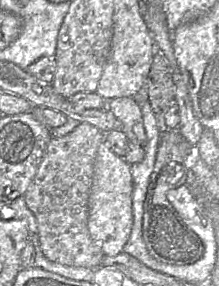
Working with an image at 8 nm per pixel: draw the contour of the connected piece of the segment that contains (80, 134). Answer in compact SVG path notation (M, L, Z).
M80 122L74 130L62 137L56 138L53 136L47 145L38 170L24 194L26 205L37 222L37 234L41 250L50 261L67 266L91 269L100 266L104 253L100 245L92 239L88 230L88 200L92 186L95 158L103 138L102 131L85 122Z

